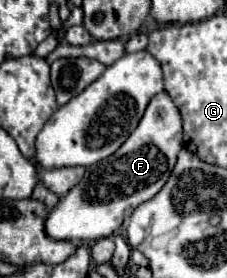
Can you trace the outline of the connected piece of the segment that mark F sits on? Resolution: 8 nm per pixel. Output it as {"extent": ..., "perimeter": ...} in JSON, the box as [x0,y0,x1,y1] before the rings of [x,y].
{"extent":[45,91,181,241],"perimeter":[[[161,91],[149,101],[145,115],[127,141],[111,157],[91,165],[85,171],[85,177],[59,201],[57,207],[51,209],[45,221],[47,235],[57,241],[97,241],[113,235],[125,217],[129,217],[141,203],[153,199],[161,191],[177,163],[177,153],[181,149],[181,113],[177,111],[173,99]]]}

